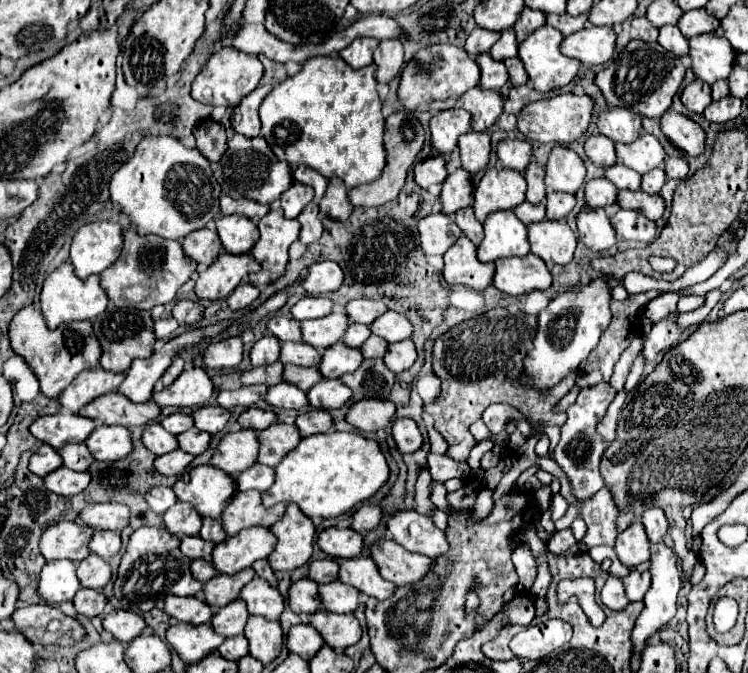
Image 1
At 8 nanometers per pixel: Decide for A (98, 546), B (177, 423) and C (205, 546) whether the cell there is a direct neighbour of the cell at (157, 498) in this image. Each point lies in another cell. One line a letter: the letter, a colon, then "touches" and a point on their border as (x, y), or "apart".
A: apart
B: apart
C: apart

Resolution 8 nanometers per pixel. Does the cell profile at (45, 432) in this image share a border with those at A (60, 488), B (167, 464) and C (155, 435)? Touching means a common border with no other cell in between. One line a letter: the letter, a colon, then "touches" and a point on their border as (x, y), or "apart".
A: apart
B: apart
C: apart

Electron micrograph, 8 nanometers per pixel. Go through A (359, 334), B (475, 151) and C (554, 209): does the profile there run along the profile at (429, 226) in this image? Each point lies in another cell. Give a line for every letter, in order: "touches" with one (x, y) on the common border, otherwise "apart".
A: apart
B: apart
C: apart

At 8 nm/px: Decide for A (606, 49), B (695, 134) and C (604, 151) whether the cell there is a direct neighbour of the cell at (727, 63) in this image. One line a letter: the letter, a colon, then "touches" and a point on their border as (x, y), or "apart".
A: apart
B: apart
C: apart

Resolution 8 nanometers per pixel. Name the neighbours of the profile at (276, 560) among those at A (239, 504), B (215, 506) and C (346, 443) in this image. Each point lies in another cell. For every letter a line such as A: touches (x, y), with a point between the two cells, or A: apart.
A: touches (280, 518)
B: apart
C: touches (302, 510)

